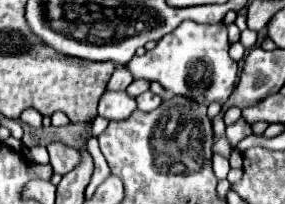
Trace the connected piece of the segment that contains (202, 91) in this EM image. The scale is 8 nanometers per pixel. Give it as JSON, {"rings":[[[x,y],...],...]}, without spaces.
{"rings":[[[183,22],[171,34],[163,36],[153,50],[145,56],[133,56],[127,62],[127,70],[133,74],[133,80],[157,80],[171,94],[183,94],[195,98],[197,102],[225,102],[235,88],[235,78],[239,66],[229,58],[229,40],[225,24],[195,24]]]}

